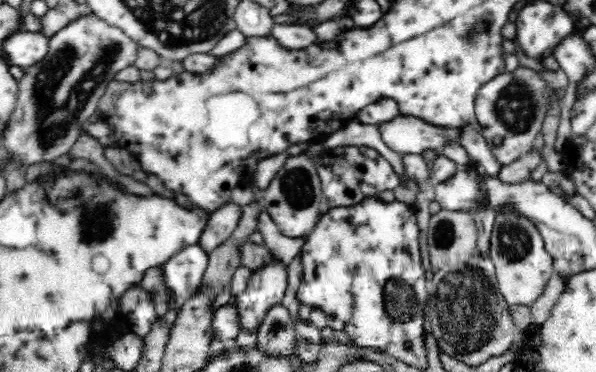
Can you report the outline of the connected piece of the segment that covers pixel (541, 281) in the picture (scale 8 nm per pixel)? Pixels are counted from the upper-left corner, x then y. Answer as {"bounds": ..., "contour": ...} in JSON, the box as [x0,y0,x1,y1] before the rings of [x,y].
{"bounds":[490,213,555,306],"contour":[[[498,213],[492,231],[492,247],[490,259],[495,265],[495,275],[500,294],[512,306],[531,305],[544,293],[548,281],[555,270],[552,257],[545,251],[543,237],[538,229],[526,217],[516,213]]]}

